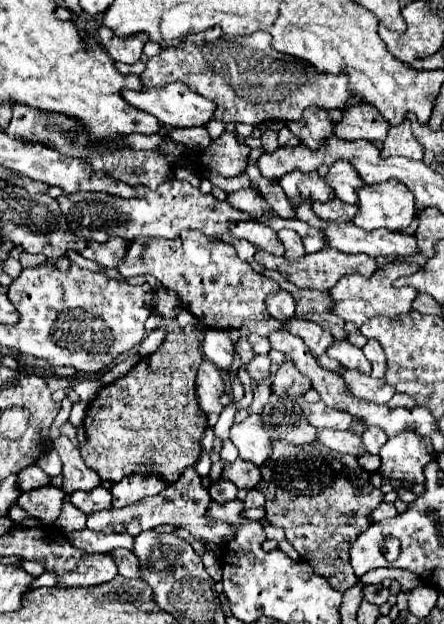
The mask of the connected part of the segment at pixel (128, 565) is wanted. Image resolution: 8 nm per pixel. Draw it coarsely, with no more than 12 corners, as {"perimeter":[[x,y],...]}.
{"perimeter":[[133,551],[109,553],[123,577],[139,577],[139,561]]}

